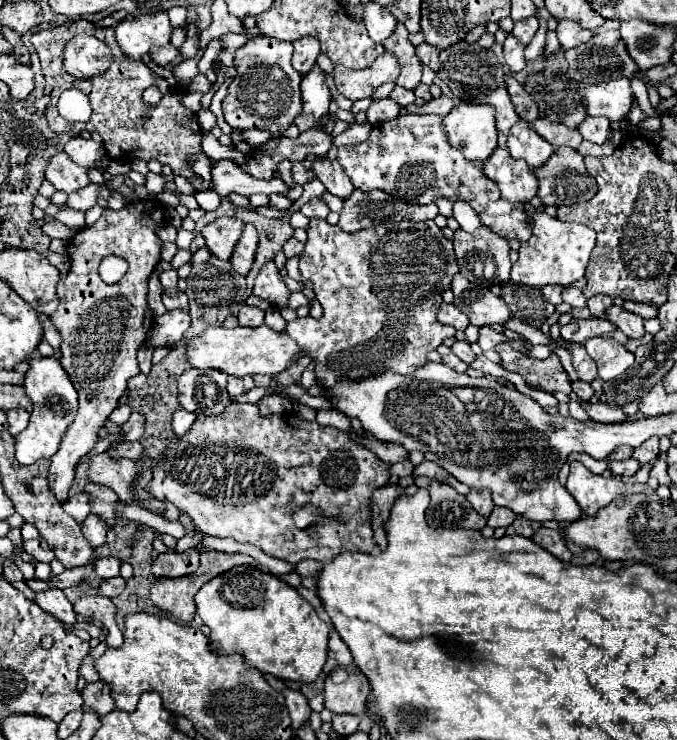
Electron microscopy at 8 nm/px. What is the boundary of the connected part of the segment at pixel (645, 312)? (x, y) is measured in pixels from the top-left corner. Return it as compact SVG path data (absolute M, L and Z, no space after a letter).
M624 302L624 308L626 308L628 312L634 312L634 314L638 314L638 316L642 316L644 320L654 318L656 312L658 312L656 306L650 306L650 304L636 304L636 302Z

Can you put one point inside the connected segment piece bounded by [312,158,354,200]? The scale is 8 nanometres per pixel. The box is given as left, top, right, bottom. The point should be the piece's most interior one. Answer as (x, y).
(333, 177)

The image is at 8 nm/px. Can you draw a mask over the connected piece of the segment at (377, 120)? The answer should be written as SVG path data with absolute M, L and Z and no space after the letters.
M390 98L376 100L366 111L367 121L372 126L380 125L398 116L401 109L402 107Z

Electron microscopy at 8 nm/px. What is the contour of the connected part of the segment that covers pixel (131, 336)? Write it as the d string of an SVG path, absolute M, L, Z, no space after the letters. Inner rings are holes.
M143 201L128 202L122 210L114 212L114 210L104 210L100 220L92 226L86 226L84 230L76 232L76 236L70 240L68 246L68 256L70 256L70 272L64 280L58 282L58 308L50 314L50 320L54 322L54 326L58 328L58 332L62 334L62 366L66 368L70 380L74 382L74 388L78 392L78 412L74 422L68 426L58 452L50 458L50 490L54 492L56 500L60 504L64 504L68 500L68 492L72 488L74 482L74 472L76 472L76 464L84 460L84 456L88 456L88 452L94 448L94 442L98 440L98 430L102 428L104 420L110 416L110 412L118 406L122 394L126 392L126 382L136 376L138 370L138 362L136 362L136 352L142 346L142 342L146 340L146 332L152 326L152 312L148 308L146 302L146 294L148 294L148 278L154 272L156 264L160 262L160 238L156 236L156 228L162 226L162 220L152 220L149 212L143 204ZM106 256L122 256L128 262L128 272L124 274L124 278L118 284L104 284L98 276L98 266L102 262L102 258Z

